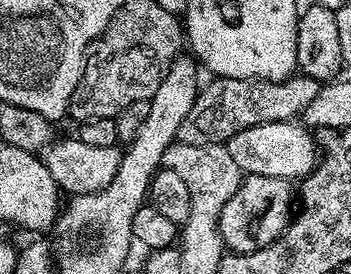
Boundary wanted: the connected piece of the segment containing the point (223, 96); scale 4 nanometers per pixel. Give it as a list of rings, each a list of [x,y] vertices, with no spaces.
[[[293,75],[285,81],[217,77],[209,82],[197,92],[190,115],[186,115],[186,119],[182,119],[182,127],[178,127],[181,145],[223,145],[238,131],[246,131],[246,127],[299,118],[310,99],[314,99],[320,90],[318,82],[303,75]]]

